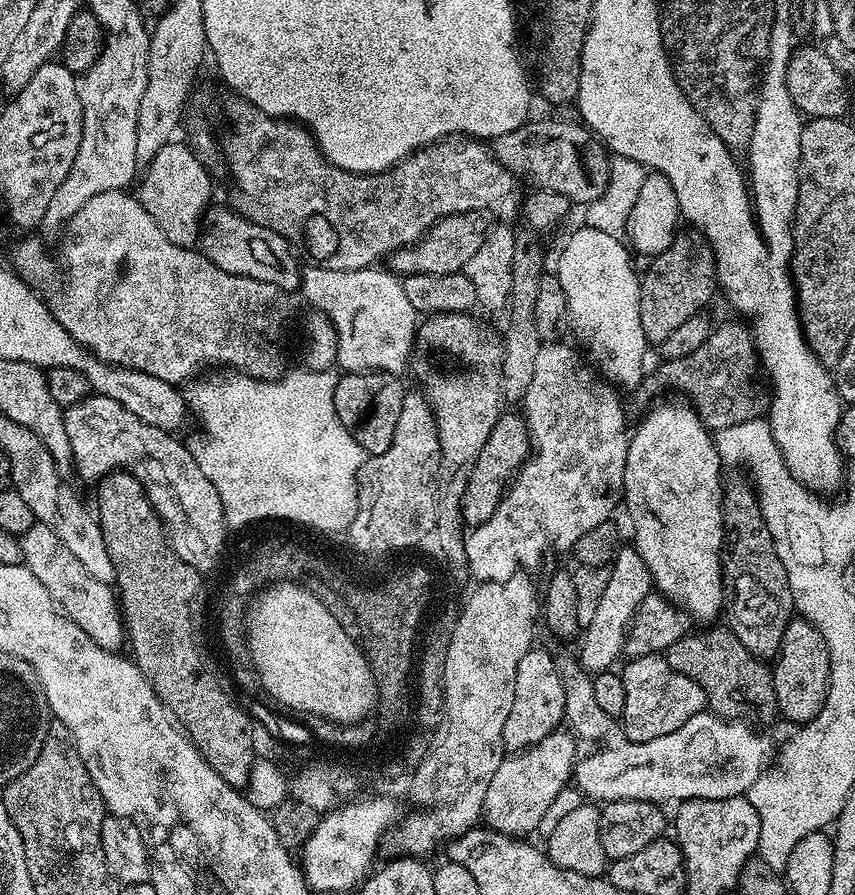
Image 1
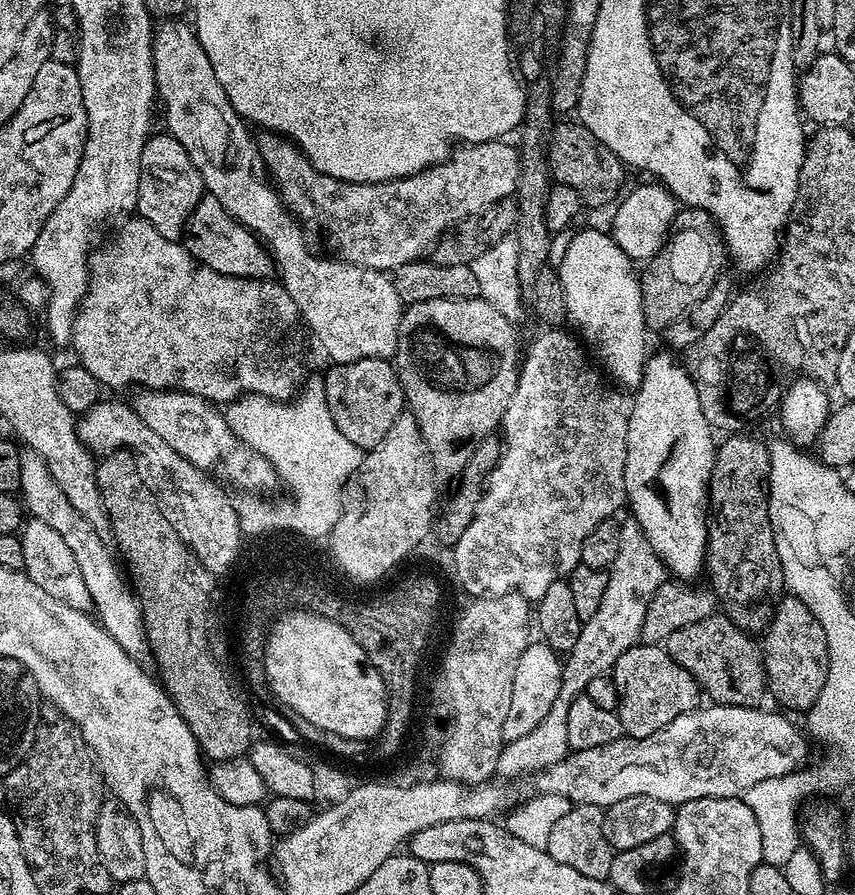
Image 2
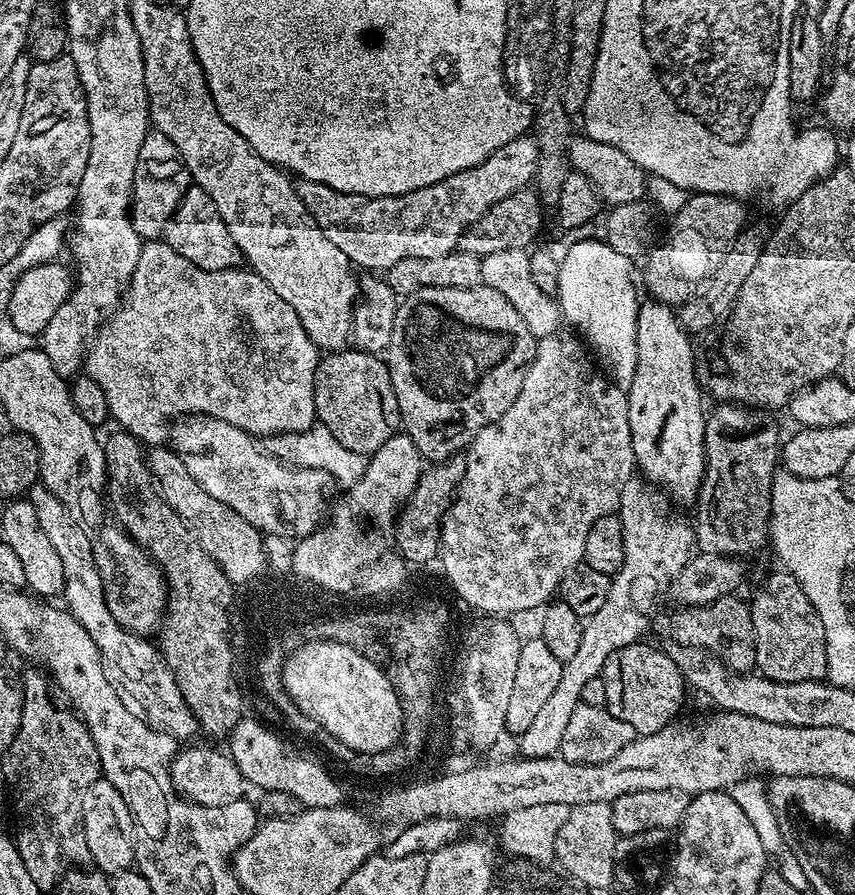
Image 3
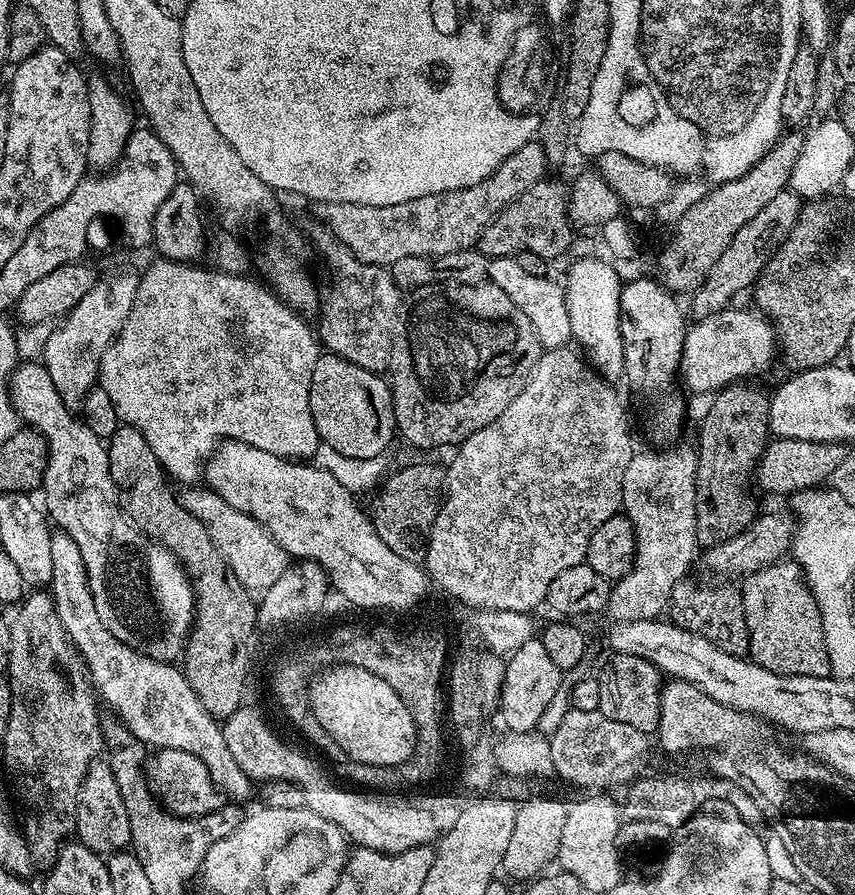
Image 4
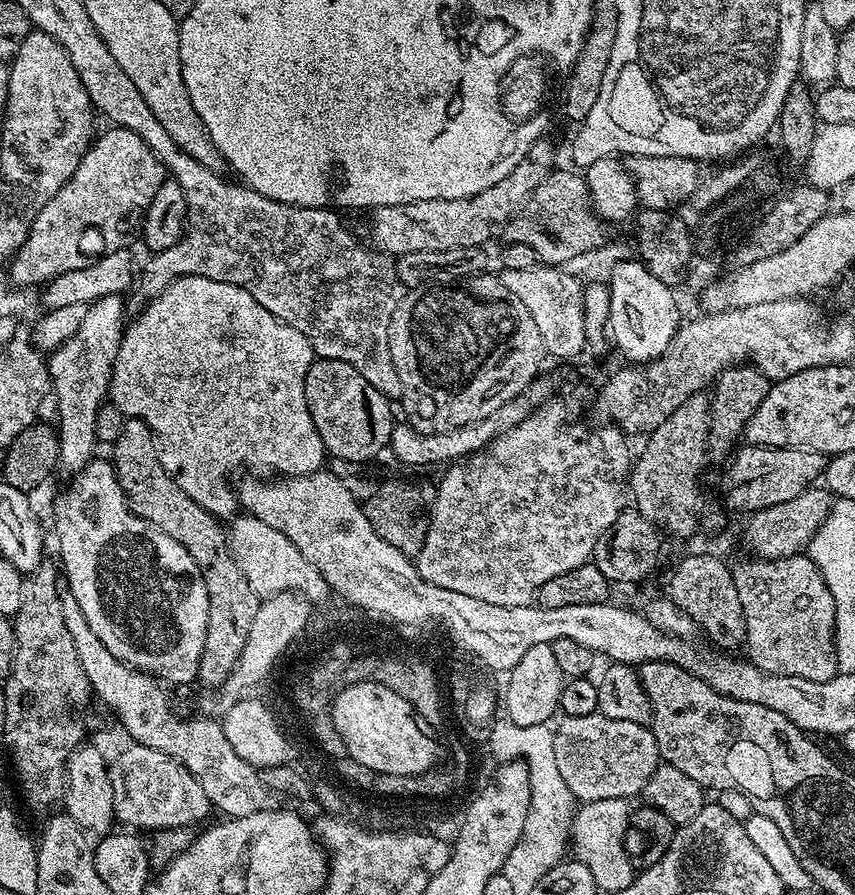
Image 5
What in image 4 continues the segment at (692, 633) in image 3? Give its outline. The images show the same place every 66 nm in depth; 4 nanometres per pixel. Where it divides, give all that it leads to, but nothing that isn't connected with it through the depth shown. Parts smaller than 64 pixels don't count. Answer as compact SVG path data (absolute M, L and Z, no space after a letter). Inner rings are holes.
M685 578L678 581L670 594L666 612L672 623L694 634L702 634L702 638L714 642L718 650L726 650L726 654L747 657L750 634L746 626L746 610L740 592L732 589L735 587L728 582L699 584L698 581L692 579Z

